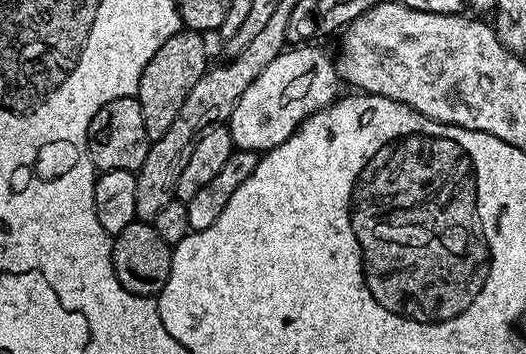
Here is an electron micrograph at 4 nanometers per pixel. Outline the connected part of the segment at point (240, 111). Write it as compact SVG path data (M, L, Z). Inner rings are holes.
M295 45L284 49L270 65L257 76L257 81L241 93L241 101L233 109L229 126L236 148L240 151L266 153L286 141L310 115L325 109L340 98L341 80L336 60L331 59L319 48L319 45Z

